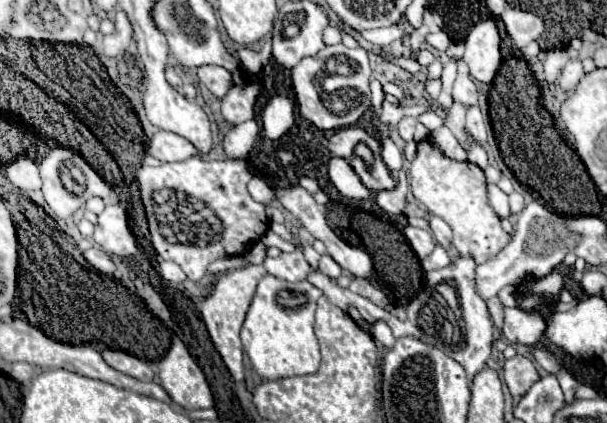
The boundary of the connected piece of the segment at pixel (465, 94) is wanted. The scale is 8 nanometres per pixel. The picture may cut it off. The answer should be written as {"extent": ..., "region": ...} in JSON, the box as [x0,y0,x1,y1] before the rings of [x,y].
{"extent":[452,61,478,107],"region":[[[464,61],[458,63],[458,77],[456,77],[454,87],[452,87],[452,99],[462,103],[464,107],[478,103],[478,91],[476,91],[476,85],[474,85]]]}

